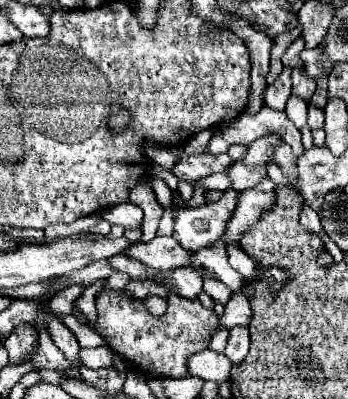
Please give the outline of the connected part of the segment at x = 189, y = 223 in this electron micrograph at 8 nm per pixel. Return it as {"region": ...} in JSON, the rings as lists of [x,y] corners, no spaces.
{"region":[[[228,189],[216,203],[208,203],[206,207],[200,207],[198,211],[174,211],[174,233],[172,237],[186,249],[186,251],[198,251],[200,247],[208,247],[212,241],[216,241],[226,231],[226,221],[234,215],[238,207],[240,193],[236,189]]]}

